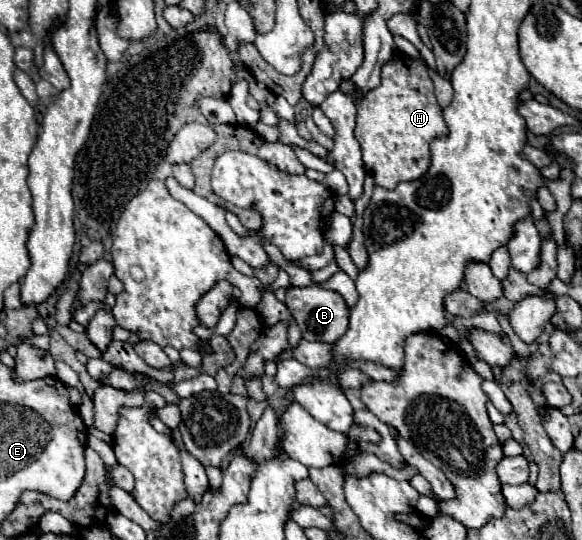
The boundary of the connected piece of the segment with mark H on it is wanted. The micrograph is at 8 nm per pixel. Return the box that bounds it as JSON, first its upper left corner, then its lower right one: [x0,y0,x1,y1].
[355,53,447,189]

